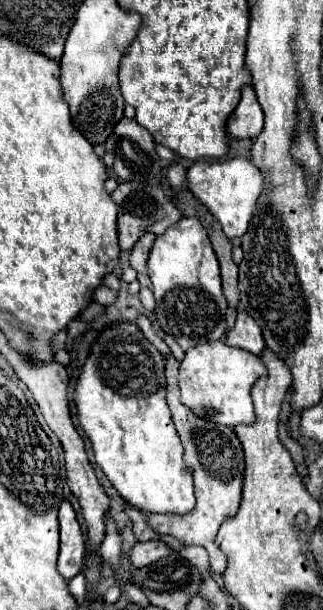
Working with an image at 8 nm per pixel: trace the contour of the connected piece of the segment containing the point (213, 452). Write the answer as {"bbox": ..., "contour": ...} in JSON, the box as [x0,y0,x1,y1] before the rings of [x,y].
{"bbox":[147,356,245,574],"contour":[[[165,356],[165,380],[167,380],[167,404],[173,414],[173,422],[177,426],[181,444],[185,446],[185,464],[193,474],[195,480],[195,508],[185,516],[165,516],[165,514],[147,514],[147,524],[157,530],[159,534],[167,534],[177,538],[183,544],[203,546],[209,554],[211,568],[217,574],[223,574],[227,568],[227,556],[217,548],[215,536],[223,520],[235,516],[241,504],[241,490],[243,490],[243,472],[245,472],[245,458],[241,442],[233,428],[215,424],[211,420],[203,420],[193,416],[193,412],[181,404],[179,400],[179,380],[177,370],[179,362],[173,356]]]}

